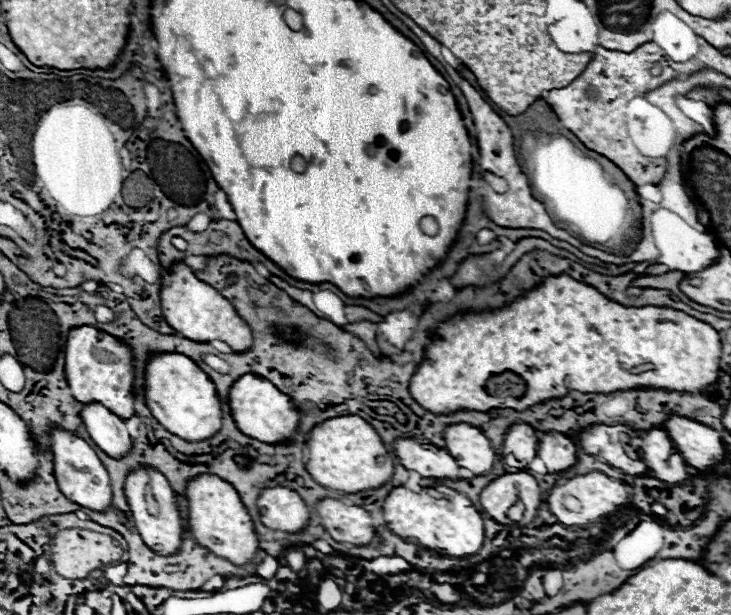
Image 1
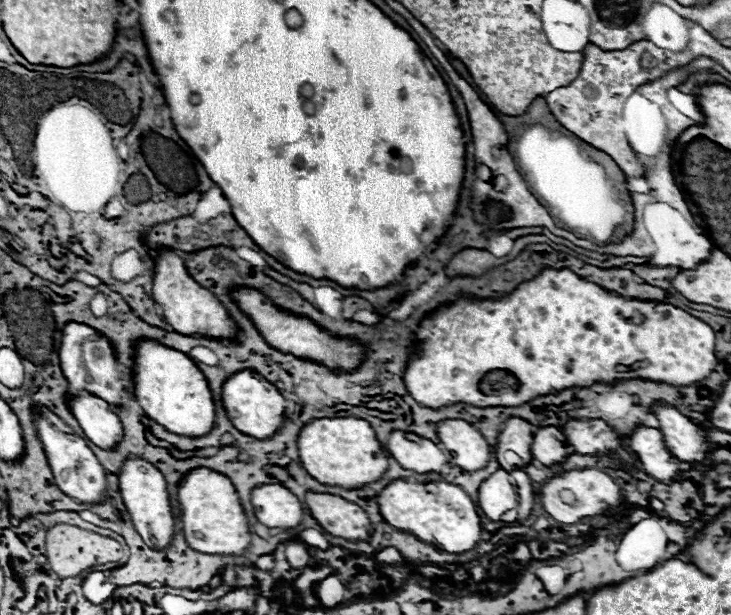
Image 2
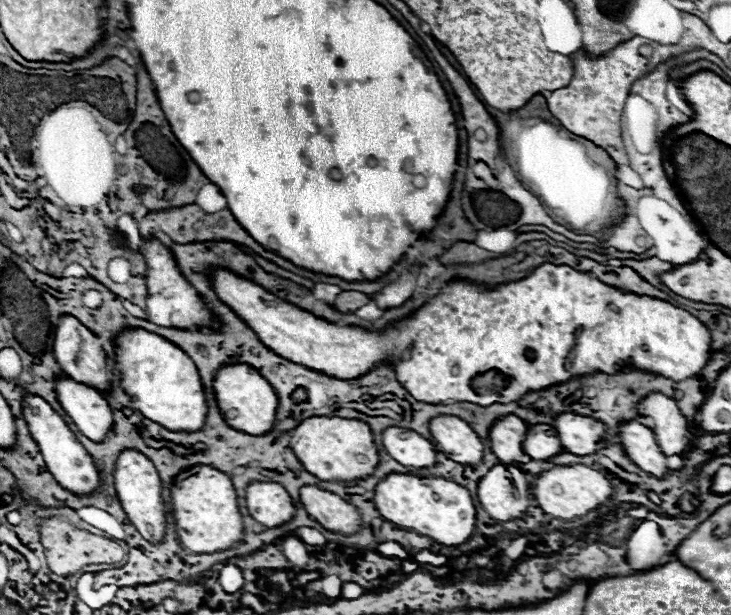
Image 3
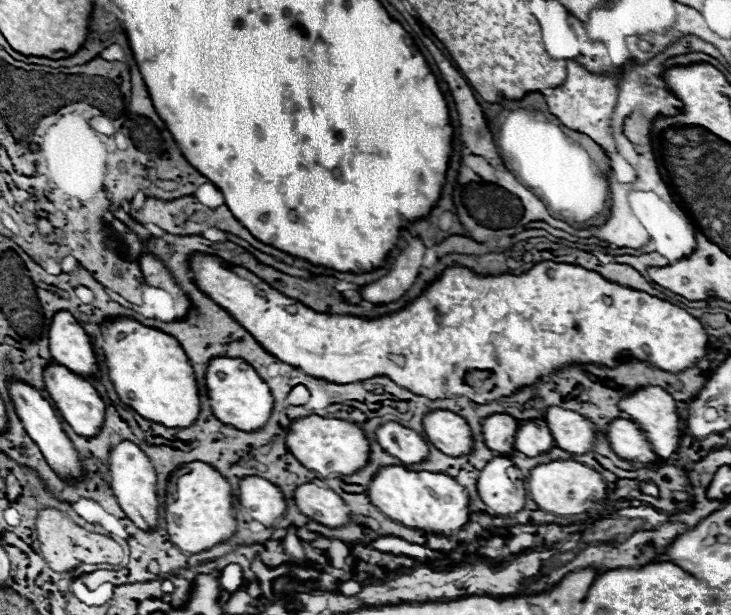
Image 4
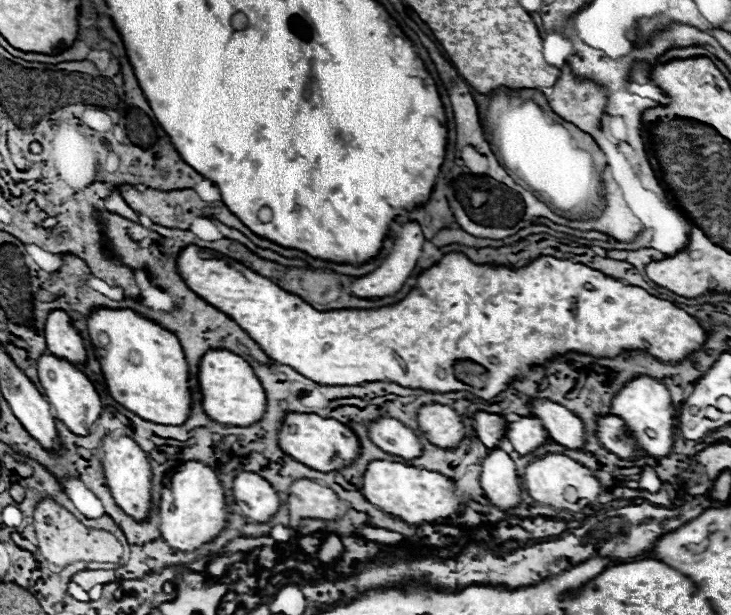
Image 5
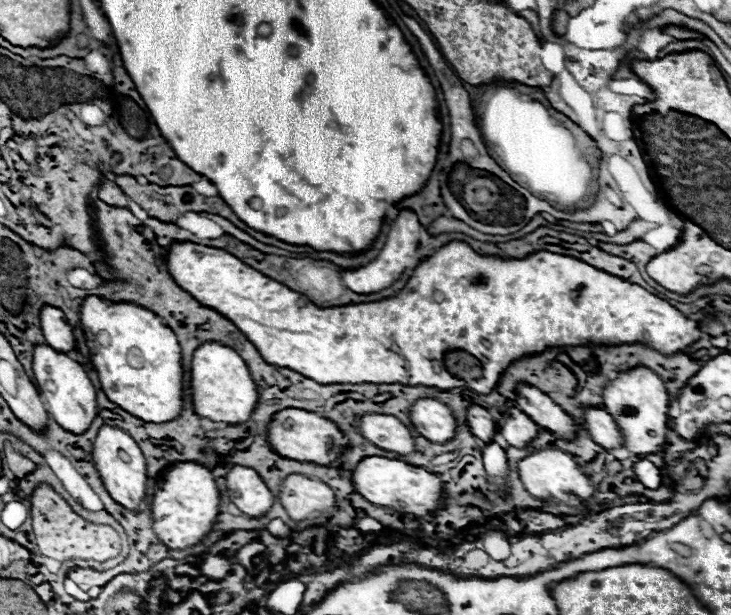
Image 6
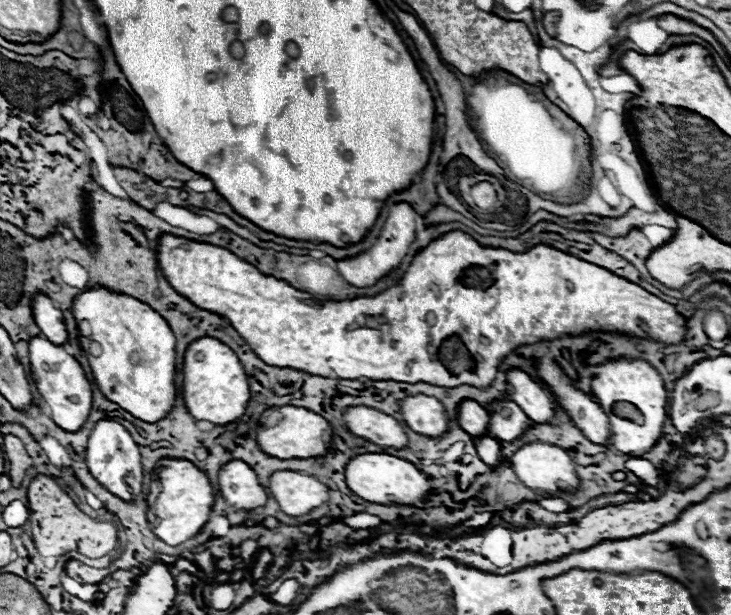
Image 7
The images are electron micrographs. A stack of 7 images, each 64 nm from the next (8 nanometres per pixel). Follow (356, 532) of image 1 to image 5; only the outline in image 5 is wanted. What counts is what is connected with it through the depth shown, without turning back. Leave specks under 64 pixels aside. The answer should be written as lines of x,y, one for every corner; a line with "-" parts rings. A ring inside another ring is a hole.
298,480
290,486
288,494
290,522
298,522
302,518
318,518
318,520
338,520
342,516
340,498
334,490
316,484
314,480

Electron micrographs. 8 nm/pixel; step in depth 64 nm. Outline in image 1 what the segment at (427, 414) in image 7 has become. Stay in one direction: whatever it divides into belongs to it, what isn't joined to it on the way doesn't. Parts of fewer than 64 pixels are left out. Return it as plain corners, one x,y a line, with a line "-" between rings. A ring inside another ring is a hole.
454,424
446,430
446,450
456,458
458,466
472,474
490,474
496,454
490,440
470,424

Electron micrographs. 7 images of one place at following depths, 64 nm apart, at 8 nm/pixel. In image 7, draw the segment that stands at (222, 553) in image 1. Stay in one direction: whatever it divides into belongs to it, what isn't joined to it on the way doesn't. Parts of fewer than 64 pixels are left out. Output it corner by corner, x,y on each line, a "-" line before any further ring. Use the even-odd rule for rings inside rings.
164,458
158,462
156,470
152,472
150,492
148,492
148,522
152,532
166,544
178,546
186,540
194,538
210,518
214,506
214,488
210,478
192,462

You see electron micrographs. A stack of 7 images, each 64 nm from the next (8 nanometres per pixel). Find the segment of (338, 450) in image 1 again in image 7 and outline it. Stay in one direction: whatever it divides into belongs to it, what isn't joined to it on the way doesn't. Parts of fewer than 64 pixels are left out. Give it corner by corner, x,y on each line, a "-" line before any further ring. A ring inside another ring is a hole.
280,406
280,408
266,410
262,414
260,426
256,430
256,440
258,440
260,448
266,454
282,458
282,460
322,458
330,450
332,436
334,434
332,434
332,426
328,424
328,420
324,420
322,416
318,416
306,408
298,408
298,406

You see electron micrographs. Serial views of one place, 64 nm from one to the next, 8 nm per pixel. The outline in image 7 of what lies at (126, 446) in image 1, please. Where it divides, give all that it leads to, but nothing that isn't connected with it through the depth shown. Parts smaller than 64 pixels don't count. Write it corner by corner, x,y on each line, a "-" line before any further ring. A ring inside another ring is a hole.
36,336
30,340
30,370
40,396
52,410
52,420
62,430
78,432
92,412
92,386
76,358
70,356
64,346
56,346
46,338

